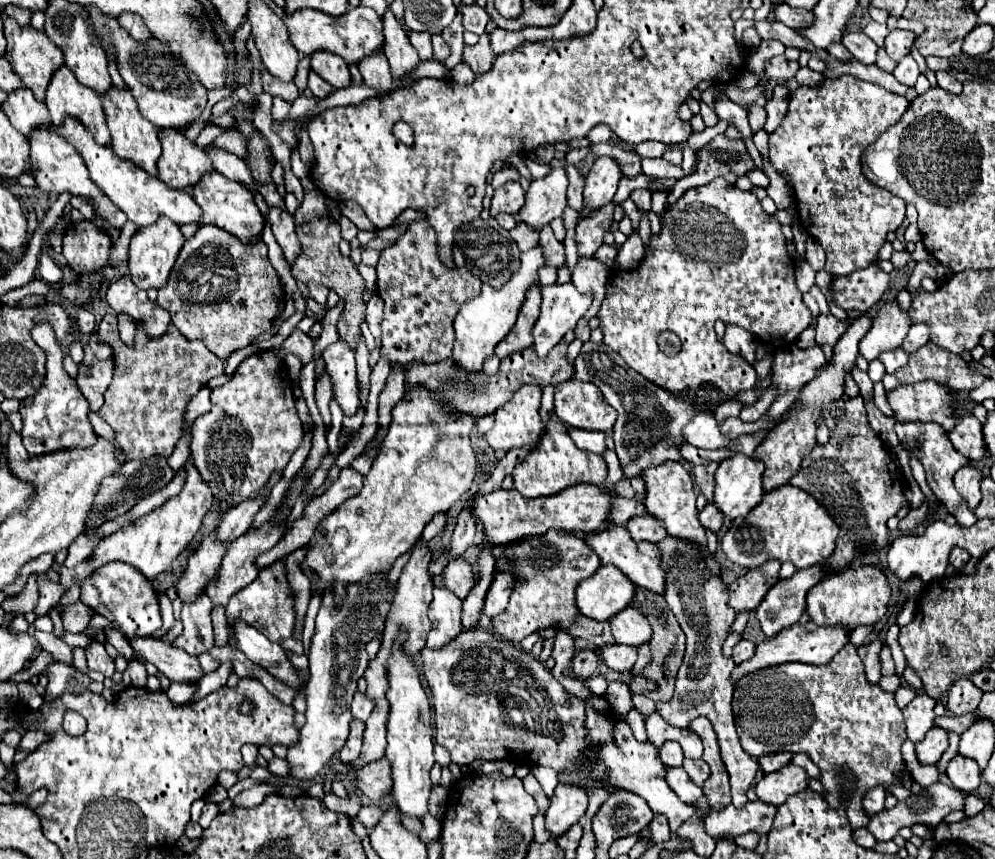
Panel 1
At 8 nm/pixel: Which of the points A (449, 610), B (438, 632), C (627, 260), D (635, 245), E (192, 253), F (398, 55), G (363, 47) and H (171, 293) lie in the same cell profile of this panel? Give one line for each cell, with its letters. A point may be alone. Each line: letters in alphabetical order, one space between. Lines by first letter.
A B
C D
E H
F
G

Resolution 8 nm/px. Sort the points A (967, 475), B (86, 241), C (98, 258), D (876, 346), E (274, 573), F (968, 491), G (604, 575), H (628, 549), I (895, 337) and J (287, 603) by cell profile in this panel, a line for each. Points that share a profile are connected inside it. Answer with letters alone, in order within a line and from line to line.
A F
B C
D I
E J
G
H

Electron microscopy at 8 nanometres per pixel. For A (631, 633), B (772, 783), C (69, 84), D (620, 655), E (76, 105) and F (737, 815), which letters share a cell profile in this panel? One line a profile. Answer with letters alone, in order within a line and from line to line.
A
B
C E
D
F

